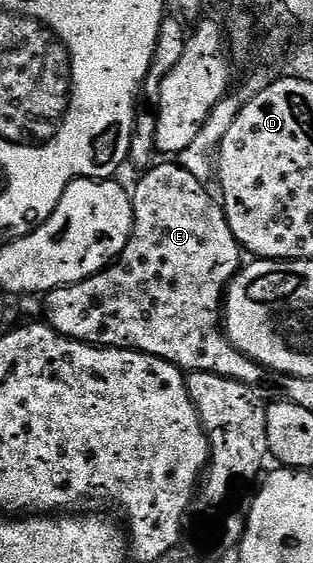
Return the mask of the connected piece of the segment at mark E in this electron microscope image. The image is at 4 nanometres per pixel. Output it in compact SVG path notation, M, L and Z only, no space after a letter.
M163 160L158 164L152 165L149 170L151 179L148 182L139 182L133 186L131 194L131 203L133 204L133 228L129 240L125 244L125 248L119 254L111 265L107 266L101 272L97 272L93 276L89 276L85 280L81 280L72 286L62 286L56 290L48 290L43 302L43 314L47 325L52 326L59 334L63 334L72 342L88 342L91 346L106 346L113 350L136 350L142 354L148 354L154 358L165 360L169 364L178 366L184 372L209 372L217 376L225 376L229 380L237 380L241 384L252 388L260 388L267 382L269 377L268 371L259 363L254 362L249 356L245 356L235 346L231 345L227 335L221 325L221 307L223 299L227 293L227 285L235 278L241 269L241 261L239 262L239 254L241 255L241 247L239 241L233 236L233 232L227 223L227 217L223 211L222 205L218 201L211 199L211 194L206 190L207 186L198 180L193 173L187 171L185 167L179 165L175 160Z

